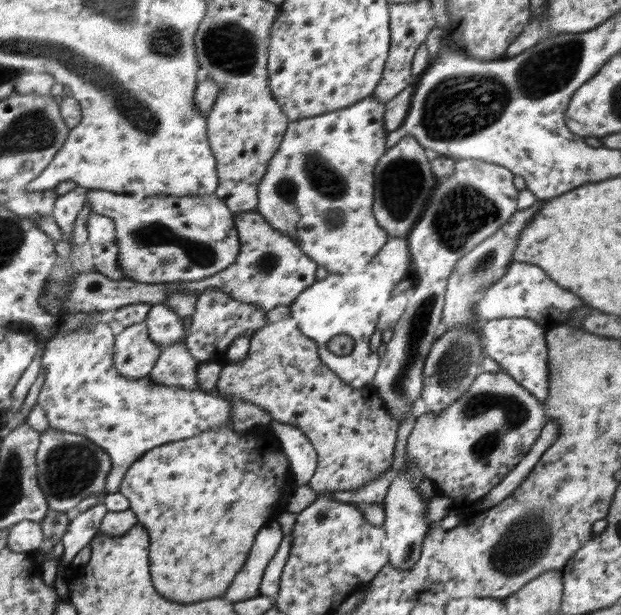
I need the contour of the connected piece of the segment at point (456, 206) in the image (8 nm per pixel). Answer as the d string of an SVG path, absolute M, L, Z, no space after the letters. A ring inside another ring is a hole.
M456 159L454 173L437 181L420 219L407 235L410 259L419 280L410 292L402 318L384 342L386 350L373 380L379 398L399 425L406 420L415 402L420 405L423 364L437 338L447 282L455 264L497 233L517 211L518 190L513 185L513 176L500 164L481 159Z

